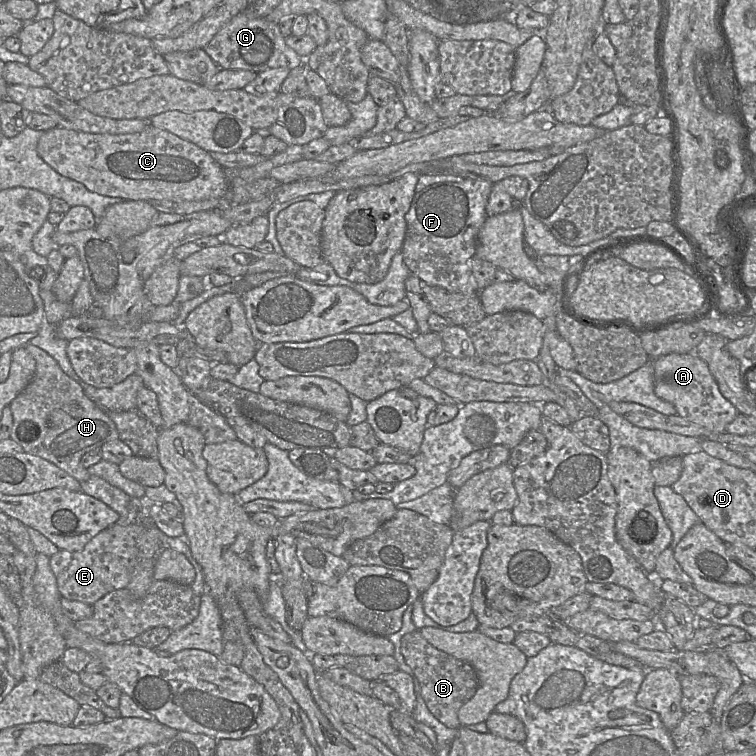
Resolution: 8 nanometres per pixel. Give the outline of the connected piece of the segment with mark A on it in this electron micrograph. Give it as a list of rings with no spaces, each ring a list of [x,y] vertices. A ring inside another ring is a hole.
[[[671,353],[655,360],[654,392],[657,397],[674,405],[677,414],[713,433],[725,433],[726,427],[739,414],[737,409],[720,392],[707,363],[695,353]]]

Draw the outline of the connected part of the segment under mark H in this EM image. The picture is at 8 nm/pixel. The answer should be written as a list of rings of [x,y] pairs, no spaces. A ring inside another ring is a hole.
[[[31,344],[24,347],[35,359],[36,370],[31,382],[10,404],[13,415],[10,438],[17,442],[25,453],[53,463],[83,483],[91,475],[88,469],[81,465],[81,457],[93,449],[101,449],[104,444],[119,439],[116,425],[107,412],[90,400],[83,388],[67,376],[47,352]],[[56,409],[65,412],[65,419],[59,427],[51,427],[49,414]]]

